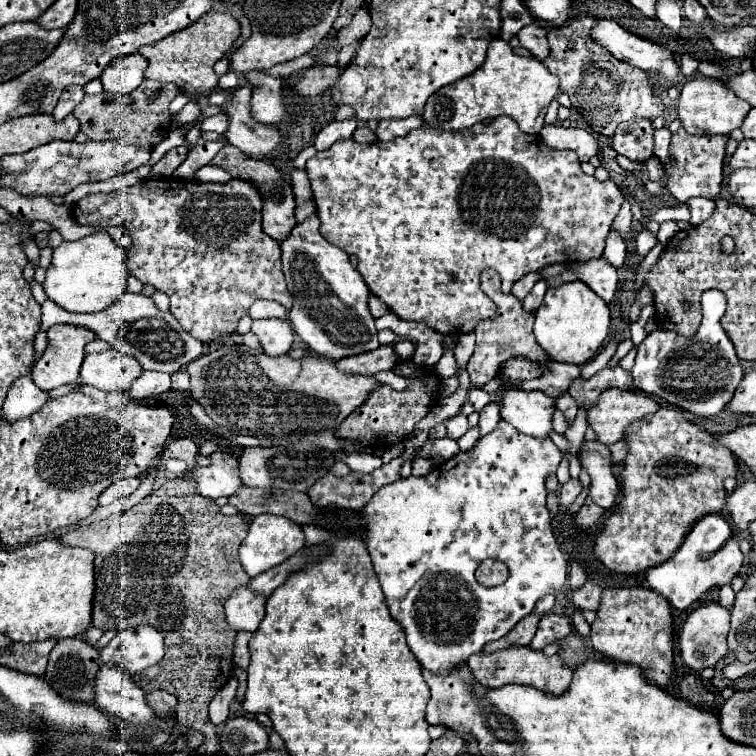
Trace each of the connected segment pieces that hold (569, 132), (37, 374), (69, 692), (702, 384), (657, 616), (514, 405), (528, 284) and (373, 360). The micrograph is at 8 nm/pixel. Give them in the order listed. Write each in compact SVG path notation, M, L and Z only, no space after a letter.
M545 125L539 135L551 149L573 149L573 151L577 151L579 161L589 161L591 157L599 155L599 141L585 129Z
M55 325L47 331L47 349L43 351L43 355L39 357L39 361L33 365L31 377L35 381L35 385L43 391L51 391L57 389L65 383L73 383L79 379L79 367L83 363L85 357L85 345L95 341L97 335L93 331L89 331L87 327L79 327L79 325Z
M61 639L55 643L51 655L49 655L49 665L43 675L43 679L55 689L55 693L67 701L79 701L79 703L93 703L95 701L95 679L97 679L97 667L99 667L99 651L79 639Z
M705 291L701 311L703 321L693 339L665 329L651 331L639 345L631 373L637 389L657 395L695 415L713 417L731 401L743 379L743 367L729 335L719 323L725 313L725 295L721 295L721 291Z
M605 589L601 595L601 607L597 619L591 625L593 649L603 655L639 665L643 675L657 687L665 687L673 673L673 619L667 599L651 589Z
M507 389L501 397L501 417L511 423L517 431L547 439L553 433L553 411L555 399L543 391L519 391Z
M537 271L527 273L523 279L519 279L519 281L513 285L513 291L511 291L511 293L515 293L519 299L523 299L523 297L525 297L525 293L527 293L527 291L531 291L531 287L533 287L539 279L541 279L541 275L539 275Z
M383 345L369 353L359 353L353 357L345 357L335 361L335 367L351 373L351 375L375 375L377 371L393 369L397 363L397 355L391 345Z

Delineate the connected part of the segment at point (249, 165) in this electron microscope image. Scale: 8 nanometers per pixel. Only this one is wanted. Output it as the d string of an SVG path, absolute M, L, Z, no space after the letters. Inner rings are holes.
M231 145L225 147L217 157L213 157L211 165L223 167L225 171L231 173L233 179L247 181L247 183L251 183L259 191L259 195L263 199L263 211L261 211L261 215L263 215L263 231L267 235L271 235L277 241L283 241L291 233L291 229L295 227L295 199L293 199L291 185L283 179L281 171L275 165L271 165L269 161L247 157L241 151L233 149Z

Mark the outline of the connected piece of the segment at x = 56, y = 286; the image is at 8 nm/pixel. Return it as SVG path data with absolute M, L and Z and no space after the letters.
M95 233L71 243L63 241L57 249L53 249L53 261L47 269L43 287L49 299L65 311L93 313L109 307L127 291L127 277L125 251L107 233Z

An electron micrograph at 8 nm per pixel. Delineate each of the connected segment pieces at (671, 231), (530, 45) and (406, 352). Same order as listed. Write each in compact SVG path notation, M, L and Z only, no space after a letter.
M665 221L665 223L661 223L661 229L659 229L659 233L657 233L657 239L659 239L661 243L667 243L677 231L679 231L677 221Z
M529 23L517 33L521 45L533 53L535 59L545 59L549 55L549 45L547 45L547 31L539 23Z
M407 339L394 344L394 349L401 362L411 361L411 357L413 357L413 353L415 353L415 345L413 345L411 341L407 341Z

